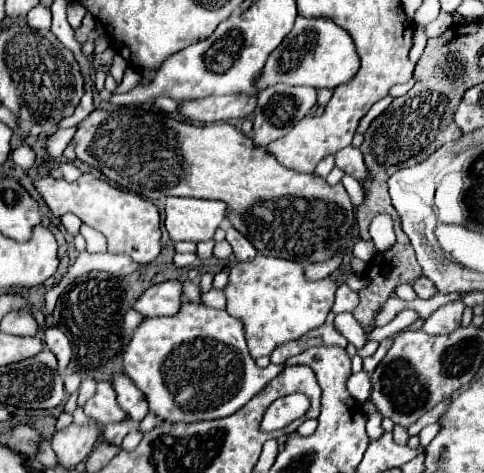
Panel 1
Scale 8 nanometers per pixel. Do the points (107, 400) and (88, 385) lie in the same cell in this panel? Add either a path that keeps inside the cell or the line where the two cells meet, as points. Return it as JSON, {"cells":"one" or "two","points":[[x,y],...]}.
{"cells":"two","points":[[83,407],[85,405],[85,402],[87,402],[87,400],[91,398],[91,396],[96,392],[96,387],[98,383]]}

